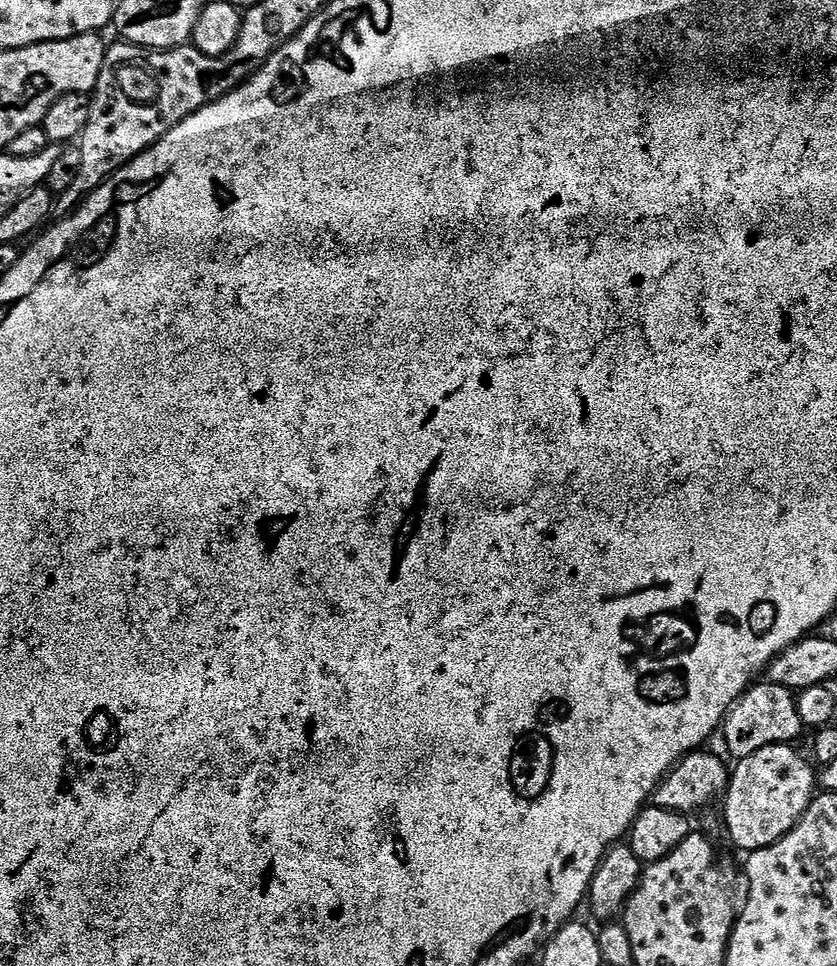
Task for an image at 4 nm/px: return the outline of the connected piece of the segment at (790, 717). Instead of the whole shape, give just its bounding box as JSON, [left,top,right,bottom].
[722,682,806,760]

